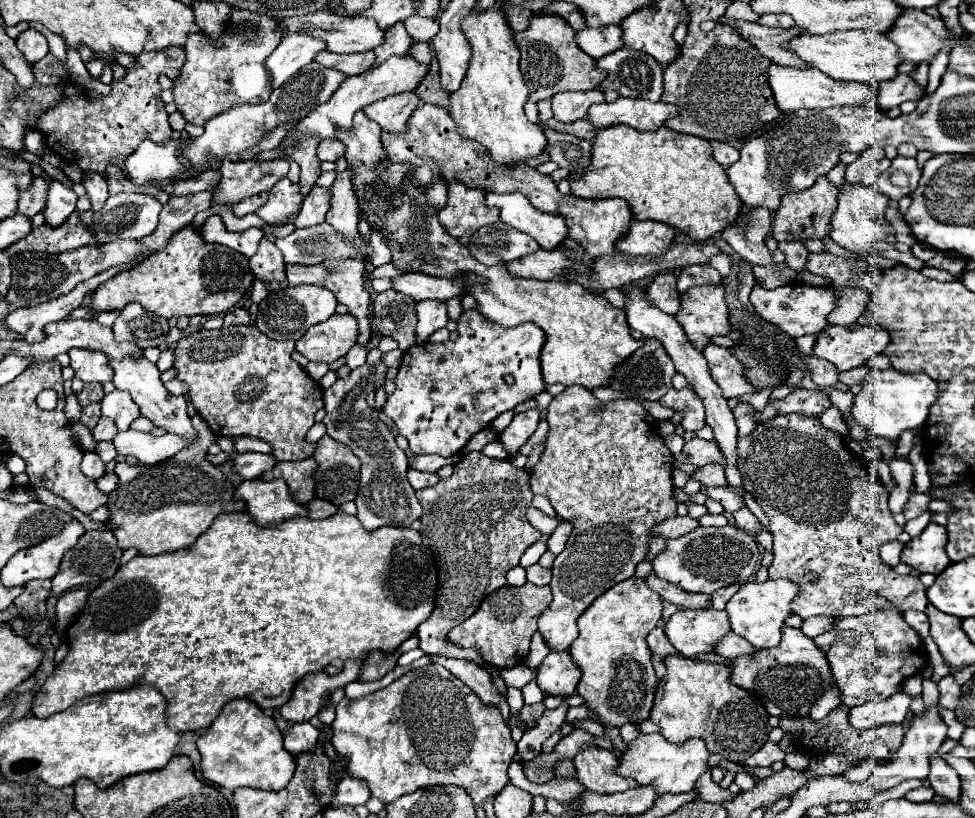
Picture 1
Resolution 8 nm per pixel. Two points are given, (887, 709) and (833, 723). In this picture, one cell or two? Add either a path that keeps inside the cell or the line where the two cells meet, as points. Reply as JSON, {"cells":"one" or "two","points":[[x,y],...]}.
{"cells":"two","points":[[851,709],[849,713],[849,721],[850,724],[854,728],[856,728],[856,730],[869,730],[870,728],[882,727],[886,724],[902,723]]}

